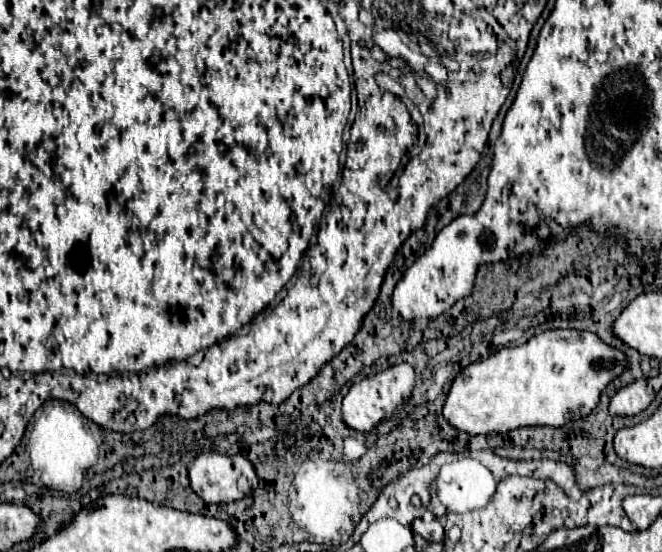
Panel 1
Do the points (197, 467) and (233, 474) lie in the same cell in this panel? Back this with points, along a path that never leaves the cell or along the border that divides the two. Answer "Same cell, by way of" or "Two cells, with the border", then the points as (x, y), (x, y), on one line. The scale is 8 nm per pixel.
Same cell, by way of (220, 468)

